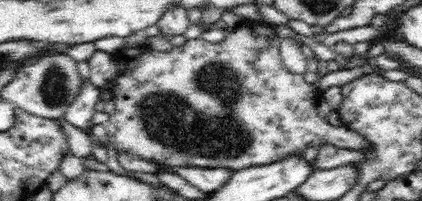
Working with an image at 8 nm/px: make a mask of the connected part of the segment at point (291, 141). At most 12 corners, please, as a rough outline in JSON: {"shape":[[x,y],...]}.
{"shape":[[273,26],[126,52],[119,150],[237,171],[372,141],[321,118]]}

